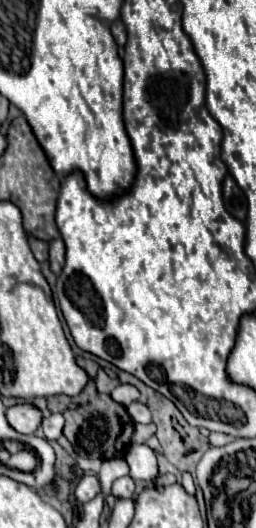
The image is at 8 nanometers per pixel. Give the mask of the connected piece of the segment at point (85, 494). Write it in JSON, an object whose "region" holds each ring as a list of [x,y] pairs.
{"region":[[[84,476],[78,482],[74,494],[76,494],[76,500],[82,504],[82,502],[92,500],[98,492],[100,492],[100,480],[98,480],[98,476]]]}

